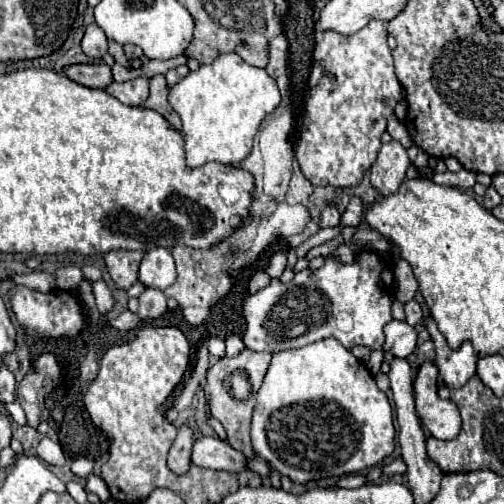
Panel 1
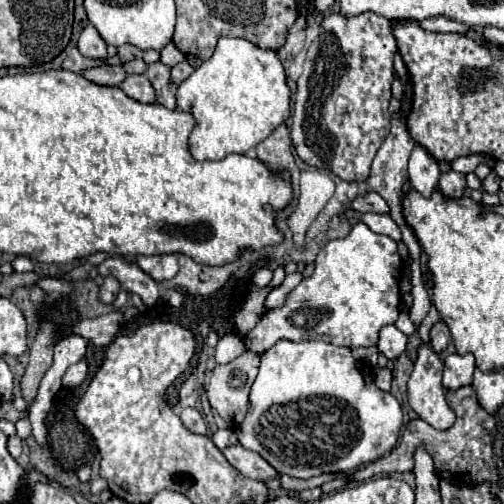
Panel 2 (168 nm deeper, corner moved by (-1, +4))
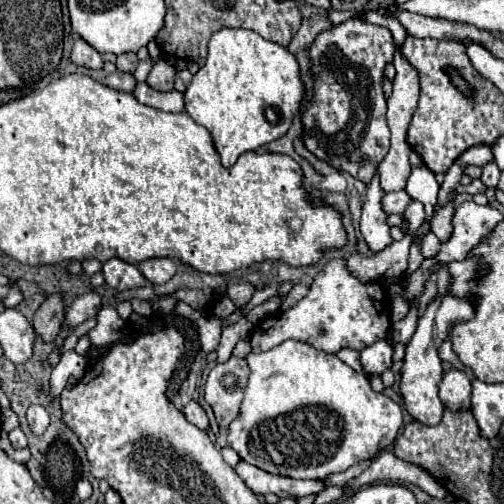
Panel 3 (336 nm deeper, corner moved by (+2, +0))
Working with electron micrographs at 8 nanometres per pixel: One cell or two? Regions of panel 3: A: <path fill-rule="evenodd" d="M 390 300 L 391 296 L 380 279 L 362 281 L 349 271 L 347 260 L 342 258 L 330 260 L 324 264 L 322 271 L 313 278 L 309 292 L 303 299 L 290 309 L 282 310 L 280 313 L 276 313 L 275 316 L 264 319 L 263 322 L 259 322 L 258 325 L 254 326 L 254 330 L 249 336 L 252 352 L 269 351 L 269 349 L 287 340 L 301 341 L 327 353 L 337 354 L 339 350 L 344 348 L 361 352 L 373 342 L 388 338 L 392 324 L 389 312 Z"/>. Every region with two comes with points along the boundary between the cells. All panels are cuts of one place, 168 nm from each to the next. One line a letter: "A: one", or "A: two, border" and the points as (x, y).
A: one

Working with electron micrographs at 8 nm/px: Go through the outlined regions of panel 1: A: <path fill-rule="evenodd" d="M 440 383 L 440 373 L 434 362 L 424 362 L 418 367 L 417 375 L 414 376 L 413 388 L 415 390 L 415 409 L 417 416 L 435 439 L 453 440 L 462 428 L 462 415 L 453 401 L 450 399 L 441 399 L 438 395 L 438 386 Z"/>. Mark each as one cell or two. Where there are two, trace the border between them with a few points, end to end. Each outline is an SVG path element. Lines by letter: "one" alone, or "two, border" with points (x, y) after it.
A: one

